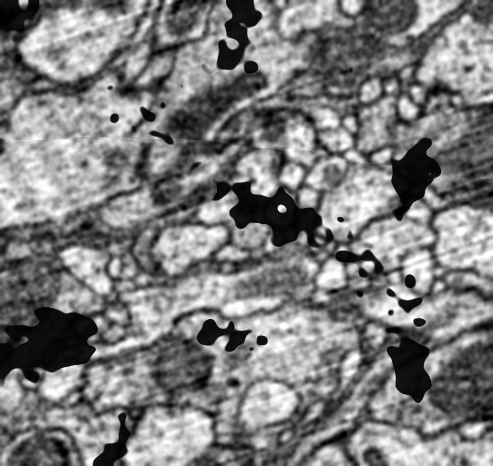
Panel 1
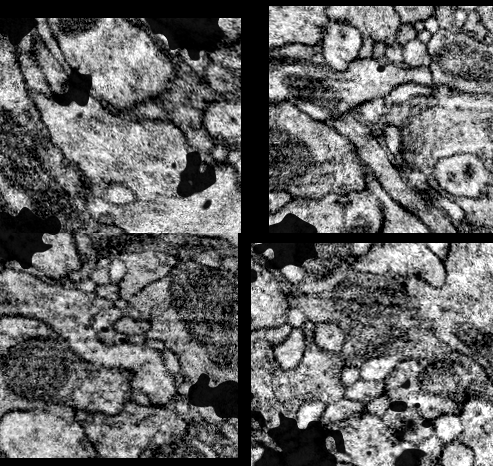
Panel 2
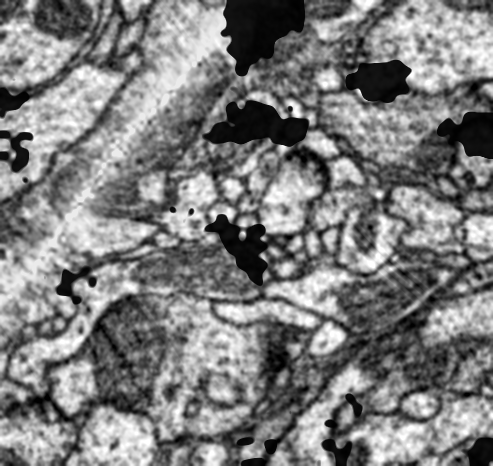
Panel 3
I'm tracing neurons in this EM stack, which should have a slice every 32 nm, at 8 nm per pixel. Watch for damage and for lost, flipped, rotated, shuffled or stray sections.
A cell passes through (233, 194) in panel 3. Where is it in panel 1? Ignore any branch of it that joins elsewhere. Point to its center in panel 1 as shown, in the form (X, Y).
(291, 176)

